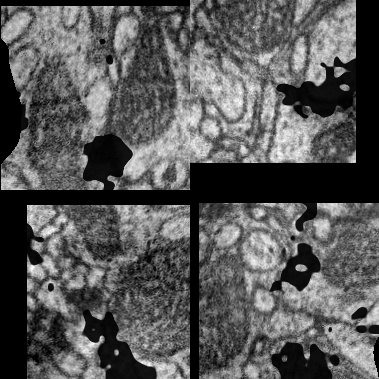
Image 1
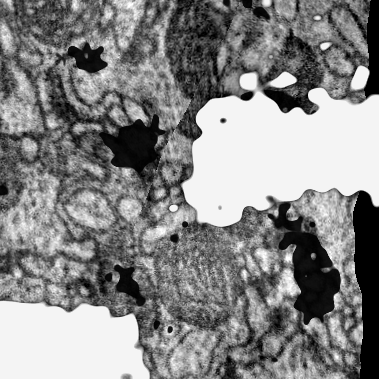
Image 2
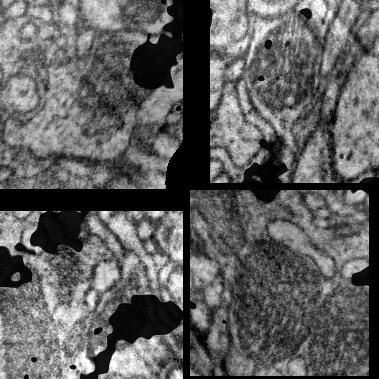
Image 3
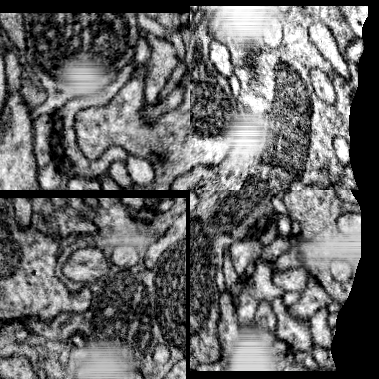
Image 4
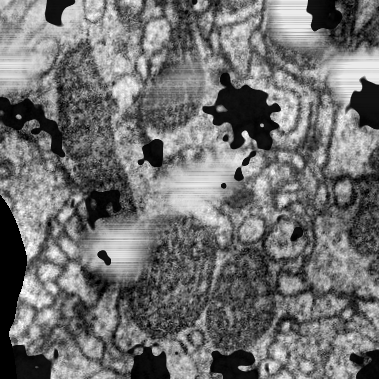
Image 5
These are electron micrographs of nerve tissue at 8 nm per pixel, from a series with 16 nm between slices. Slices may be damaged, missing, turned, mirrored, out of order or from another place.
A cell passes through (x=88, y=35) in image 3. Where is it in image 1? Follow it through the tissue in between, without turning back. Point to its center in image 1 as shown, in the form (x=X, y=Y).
(x=322, y=224)

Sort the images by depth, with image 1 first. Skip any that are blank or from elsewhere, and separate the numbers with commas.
1, 5, 2, 4, 3

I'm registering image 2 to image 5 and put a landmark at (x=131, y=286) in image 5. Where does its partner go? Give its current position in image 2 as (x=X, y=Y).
(x=233, y=286)

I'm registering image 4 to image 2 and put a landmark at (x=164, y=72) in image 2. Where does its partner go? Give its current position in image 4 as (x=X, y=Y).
(x=186, y=123)

